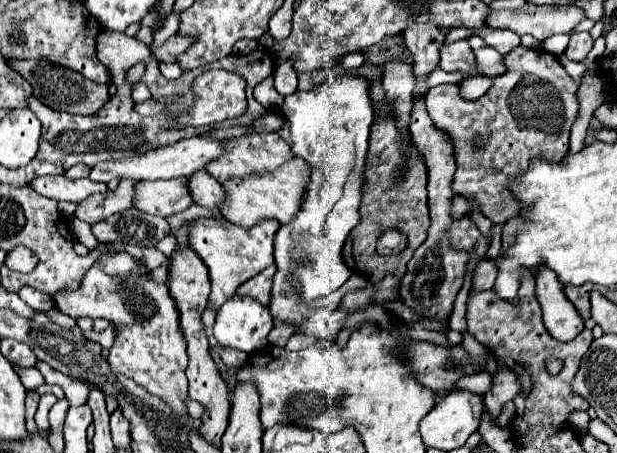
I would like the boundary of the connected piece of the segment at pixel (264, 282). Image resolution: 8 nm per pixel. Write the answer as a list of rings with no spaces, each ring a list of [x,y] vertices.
[[[275,264],[267,266],[261,274],[253,276],[251,280],[247,280],[245,284],[241,284],[237,288],[239,296],[251,296],[257,302],[261,302],[263,306],[269,304],[271,300],[271,286],[273,286],[273,276],[275,276]]]

